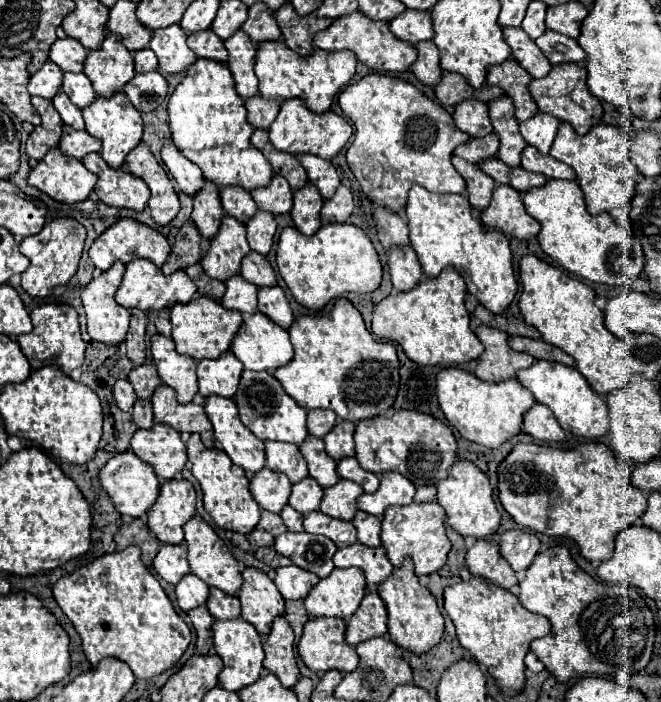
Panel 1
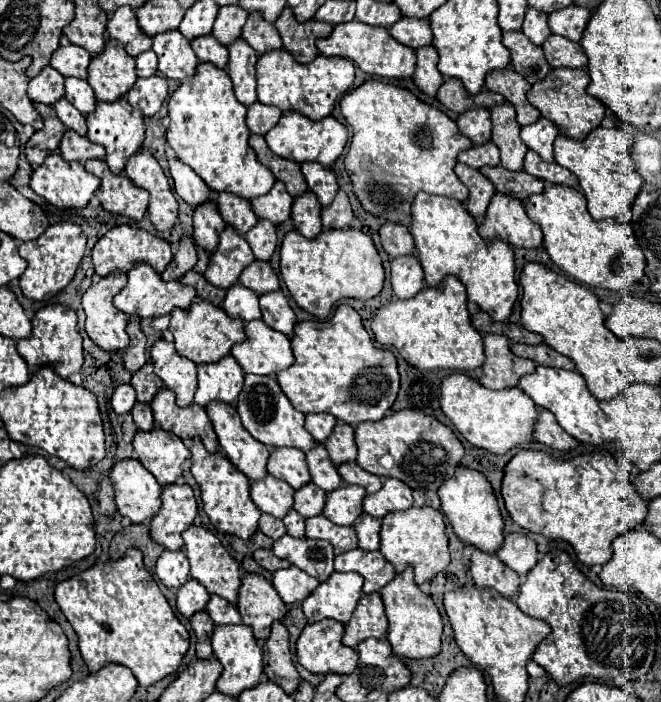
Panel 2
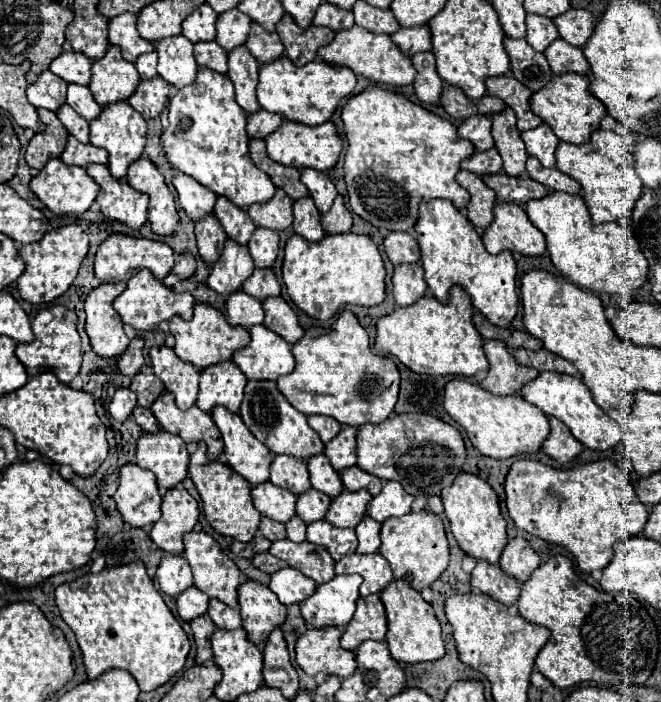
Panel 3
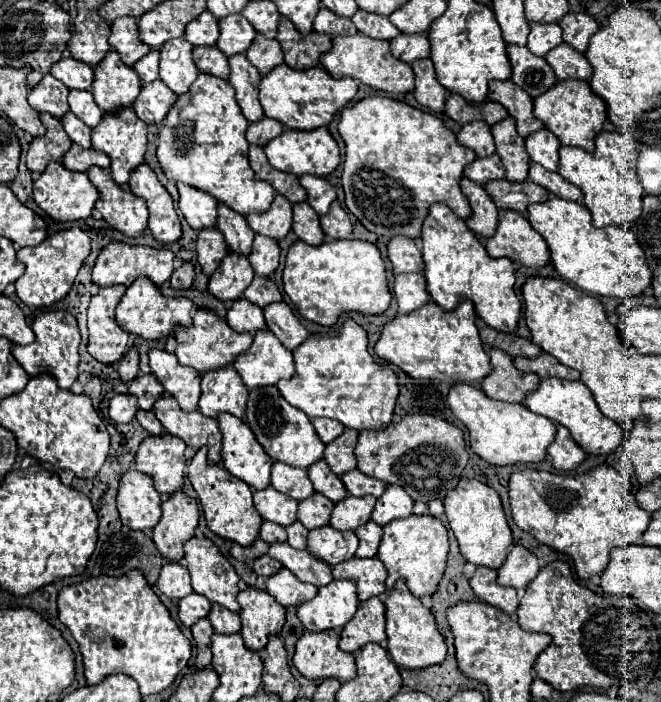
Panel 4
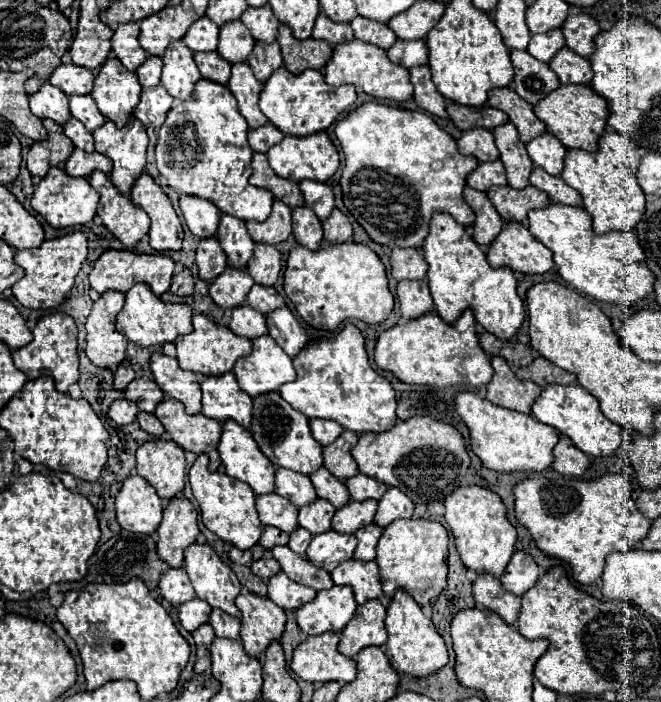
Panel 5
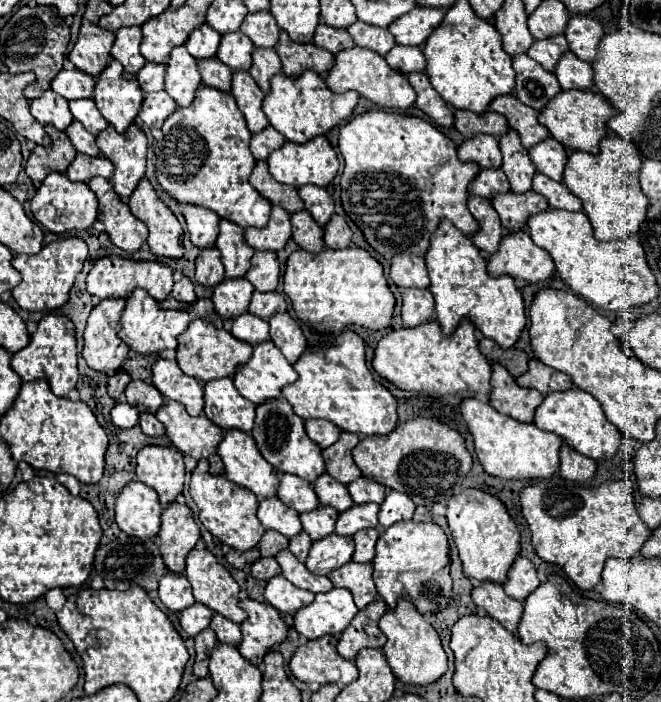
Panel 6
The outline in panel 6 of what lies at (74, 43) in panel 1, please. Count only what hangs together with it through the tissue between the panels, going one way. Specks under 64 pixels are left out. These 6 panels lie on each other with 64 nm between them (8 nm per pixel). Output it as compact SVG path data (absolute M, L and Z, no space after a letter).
M72 68L72 70L62 70L52 80L52 90L70 102L70 100L80 100L80 98L92 98L94 84L96 82L92 76Z

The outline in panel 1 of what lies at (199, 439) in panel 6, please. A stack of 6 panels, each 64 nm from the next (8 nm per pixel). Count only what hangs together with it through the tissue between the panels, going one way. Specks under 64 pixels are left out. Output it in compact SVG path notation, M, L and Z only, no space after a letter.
M160 384L152 396L152 406L154 406L154 420L158 424L168 424L180 434L198 432L206 448L214 446L212 424L200 404L194 404L194 402L178 404L172 388L166 384Z

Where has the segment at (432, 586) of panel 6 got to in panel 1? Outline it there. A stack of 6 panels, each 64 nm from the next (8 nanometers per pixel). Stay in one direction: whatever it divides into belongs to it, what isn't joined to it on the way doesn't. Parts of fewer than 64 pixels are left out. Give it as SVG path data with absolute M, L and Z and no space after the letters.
M436 502L432 504L408 504L408 506L392 506L384 512L382 518L382 548L386 550L388 560L392 562L392 566L400 566L404 562L404 558L412 558L414 566L416 566L416 576L428 576L436 570L440 570L446 560L448 560L448 552L450 552L450 540L446 536L446 528L444 528L444 508Z

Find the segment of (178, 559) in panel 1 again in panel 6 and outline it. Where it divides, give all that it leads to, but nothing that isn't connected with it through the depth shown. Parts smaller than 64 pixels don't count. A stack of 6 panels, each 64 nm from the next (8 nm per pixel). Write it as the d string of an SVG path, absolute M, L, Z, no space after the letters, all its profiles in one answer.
M164 574L158 586L158 598L170 612L182 612L194 604L190 582L184 574Z

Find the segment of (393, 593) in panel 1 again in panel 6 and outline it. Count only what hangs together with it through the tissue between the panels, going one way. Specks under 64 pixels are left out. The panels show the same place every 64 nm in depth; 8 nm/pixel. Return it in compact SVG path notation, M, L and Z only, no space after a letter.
M400 600L396 610L388 610L380 618L380 630L386 634L386 644L382 648L386 662L390 664L394 676L412 686L430 686L446 672L446 654L436 630L418 614L412 602Z

